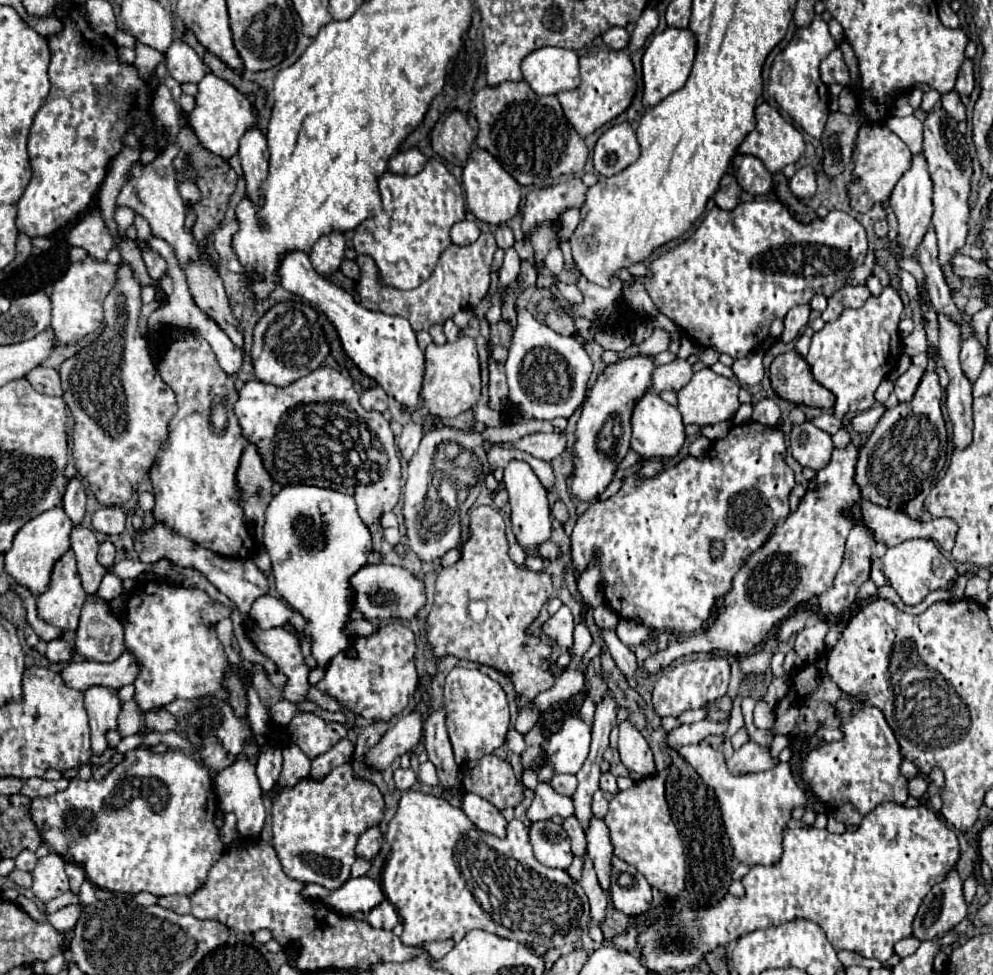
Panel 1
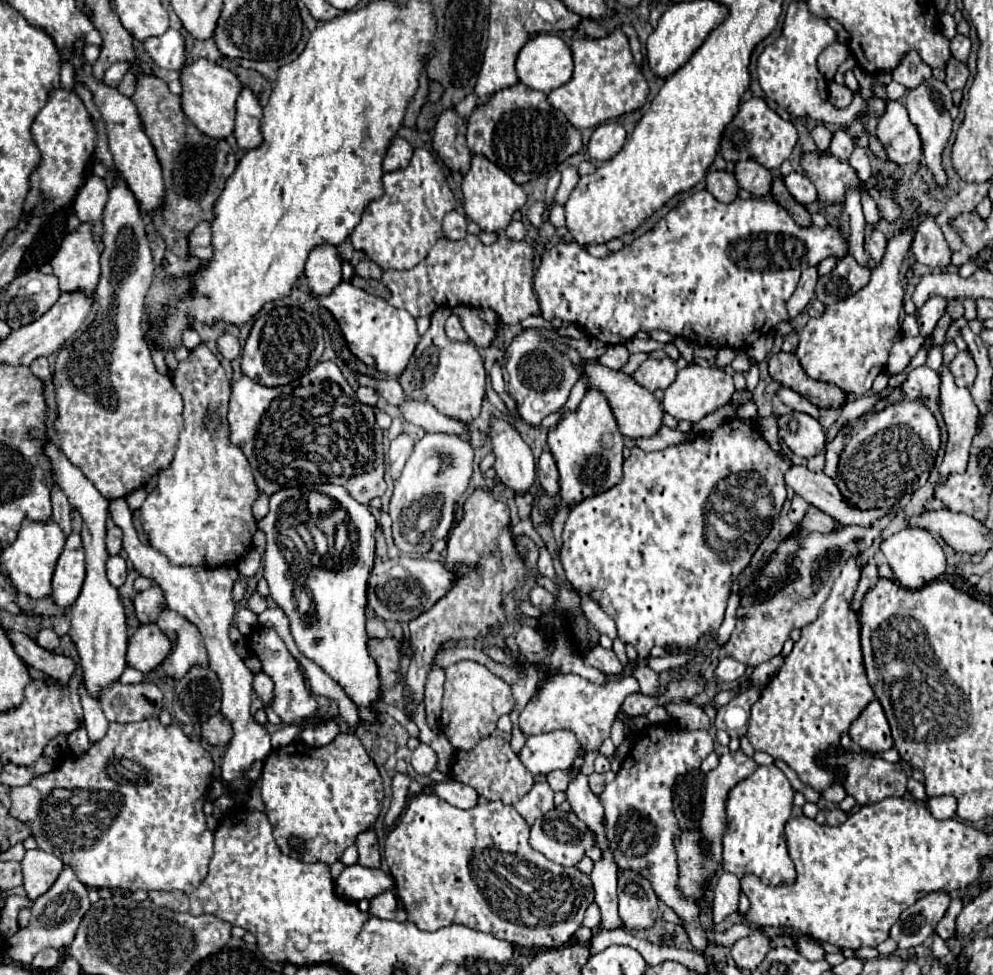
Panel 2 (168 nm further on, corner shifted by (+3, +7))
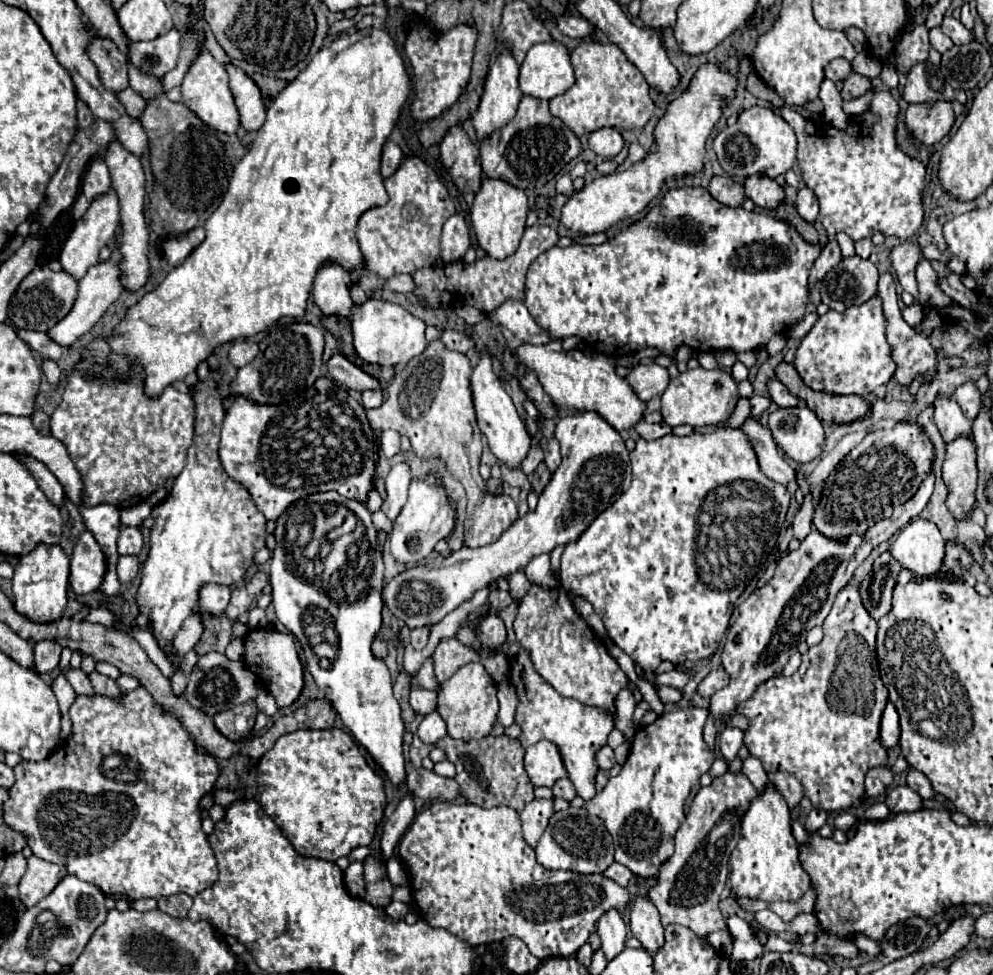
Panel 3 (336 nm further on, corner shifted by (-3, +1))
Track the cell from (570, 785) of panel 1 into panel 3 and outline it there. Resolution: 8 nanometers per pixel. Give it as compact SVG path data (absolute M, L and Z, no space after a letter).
M559 779L555 785L553 785L553 795L555 797L561 797L565 801L571 801L577 793L575 793L575 787L569 779Z

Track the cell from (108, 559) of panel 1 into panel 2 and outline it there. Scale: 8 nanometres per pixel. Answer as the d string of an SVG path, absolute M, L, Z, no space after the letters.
M113 525L113 527L107 529L105 541L107 541L107 553L109 555L119 555L119 551L121 551L121 539L123 539L123 531L119 527Z

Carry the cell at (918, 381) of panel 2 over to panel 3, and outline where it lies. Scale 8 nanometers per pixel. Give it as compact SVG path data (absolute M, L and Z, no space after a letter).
M939 395L933 407L935 407L935 423L941 425L939 433L945 443L955 441L957 437L969 437L969 439L973 437L971 421L963 417L963 411L959 409L959 405L955 405L951 397Z

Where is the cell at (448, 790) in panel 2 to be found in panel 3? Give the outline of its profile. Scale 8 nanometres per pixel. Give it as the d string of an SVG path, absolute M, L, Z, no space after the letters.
M413 769L407 775L407 789L411 795L417 795L421 799L441 799L441 801L451 801L459 795L459 785L455 779L447 779L437 775L435 771L429 769Z

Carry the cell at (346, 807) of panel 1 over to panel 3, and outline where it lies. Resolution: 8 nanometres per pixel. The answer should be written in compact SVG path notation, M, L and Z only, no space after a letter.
M299 729L279 737L279 741L257 761L259 803L277 823L281 833L293 843L297 853L325 861L337 861L359 845L369 845L383 819L385 787L383 779L367 765L353 737L343 729Z

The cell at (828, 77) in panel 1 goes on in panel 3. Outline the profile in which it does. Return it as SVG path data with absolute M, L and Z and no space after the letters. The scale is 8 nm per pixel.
M833 59L829 65L827 65L827 69L825 69L825 77L827 79L831 79L831 81L843 81L843 79L847 79L847 75L851 73L853 69L851 69L851 63L847 61L847 59Z

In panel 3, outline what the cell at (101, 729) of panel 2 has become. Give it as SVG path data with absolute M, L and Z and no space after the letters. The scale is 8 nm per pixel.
M69 667L69 669L65 671L65 677L67 677L67 681L73 685L73 689L75 689L77 695L87 695L87 697L95 695L95 691L93 691L93 687L91 687L91 681L89 681L89 677L83 673L83 669L73 669L73 667Z

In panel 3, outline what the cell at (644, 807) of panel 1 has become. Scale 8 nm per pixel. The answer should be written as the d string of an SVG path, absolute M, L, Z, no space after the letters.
M687 707L671 713L659 715L651 725L641 727L631 743L631 753L621 767L621 773L611 777L609 783L595 793L593 799L585 803L585 809L603 819L607 825L613 843L615 843L615 861L629 867L635 875L655 877L659 865L667 861L673 853L673 837L679 825L685 821L685 799L689 797L693 785L699 783L699 777L711 769L713 753L703 741L703 725L707 721L707 709Z

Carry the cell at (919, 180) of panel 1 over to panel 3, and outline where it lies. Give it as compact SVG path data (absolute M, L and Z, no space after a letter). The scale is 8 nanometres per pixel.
M879 297L859 307L847 307L843 313L829 309L821 315L813 329L801 339L793 367L807 387L831 395L865 397L875 387L887 385L895 373L895 363L891 361L891 347L885 339L885 317Z

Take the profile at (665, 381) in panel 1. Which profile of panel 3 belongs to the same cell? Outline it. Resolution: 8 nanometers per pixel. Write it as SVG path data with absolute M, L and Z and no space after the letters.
M657 363L651 365L635 365L627 375L625 381L631 385L635 395L641 401L649 401L655 395L661 395L669 385L669 373L665 367Z

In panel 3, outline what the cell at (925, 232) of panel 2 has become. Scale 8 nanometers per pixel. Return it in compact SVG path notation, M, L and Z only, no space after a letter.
M901 243L897 247L891 249L889 259L891 265L897 273L897 279L901 283L901 287L913 295L913 275L915 275L915 267L921 259L921 249L917 243Z

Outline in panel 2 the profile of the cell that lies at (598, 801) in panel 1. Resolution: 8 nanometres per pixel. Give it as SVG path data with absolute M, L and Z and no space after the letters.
M611 770L604 775L601 775L601 773L593 773L593 775L589 775L589 787L591 787L591 791L595 795L601 795L603 789L605 789L605 785L614 781L615 777L616 774Z

